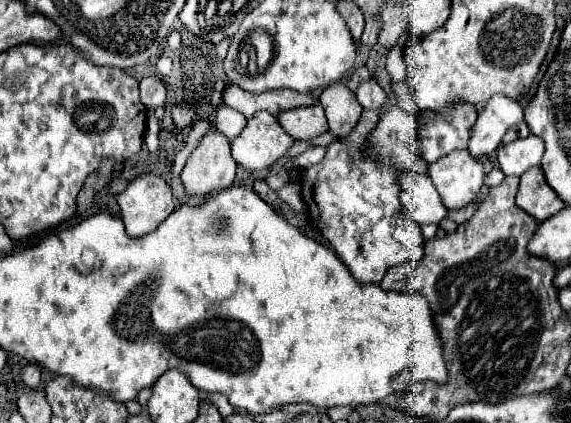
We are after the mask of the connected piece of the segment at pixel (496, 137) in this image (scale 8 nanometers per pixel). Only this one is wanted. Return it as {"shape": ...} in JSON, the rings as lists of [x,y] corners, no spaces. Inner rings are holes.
{"shape":[[[494,95],[478,113],[470,139],[470,153],[474,157],[494,153],[500,147],[506,131],[522,123],[522,113],[524,107],[516,99]]]}

